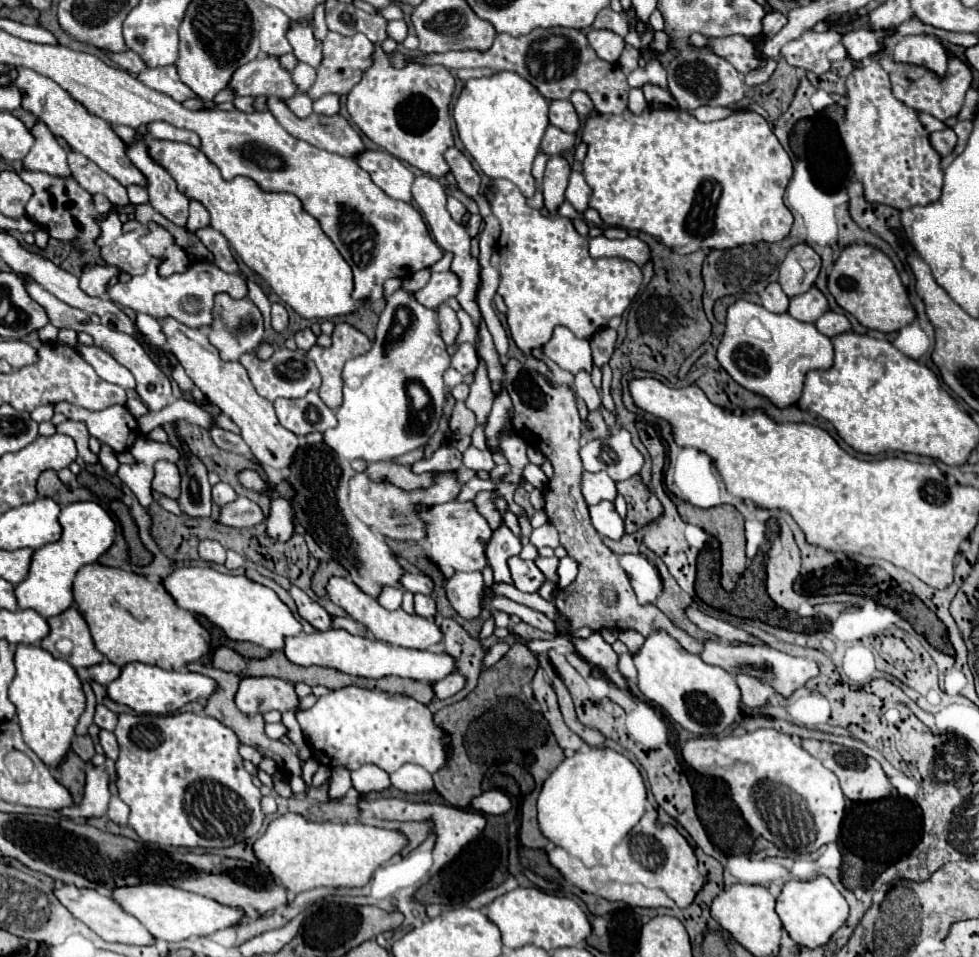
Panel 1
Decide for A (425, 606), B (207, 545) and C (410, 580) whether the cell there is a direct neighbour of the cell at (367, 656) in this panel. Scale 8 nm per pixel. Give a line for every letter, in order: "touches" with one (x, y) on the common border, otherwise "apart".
A: apart
B: apart
C: apart

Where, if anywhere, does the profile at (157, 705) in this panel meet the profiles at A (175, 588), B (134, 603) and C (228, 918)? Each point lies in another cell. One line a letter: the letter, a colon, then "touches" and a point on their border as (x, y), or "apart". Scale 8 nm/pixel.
A: apart
B: touches (144, 663)
C: apart

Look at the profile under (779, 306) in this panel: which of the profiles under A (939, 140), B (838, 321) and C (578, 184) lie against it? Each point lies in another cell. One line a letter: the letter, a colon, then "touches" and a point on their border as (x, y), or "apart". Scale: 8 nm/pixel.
A: apart
B: apart
C: apart

